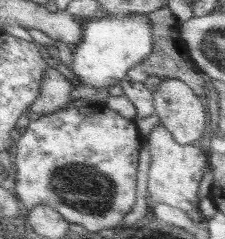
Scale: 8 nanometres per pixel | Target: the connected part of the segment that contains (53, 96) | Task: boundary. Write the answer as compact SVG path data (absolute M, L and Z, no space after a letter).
M47 67L40 86L39 98L31 104L29 110L41 117L59 112L75 100L71 83L56 68Z

